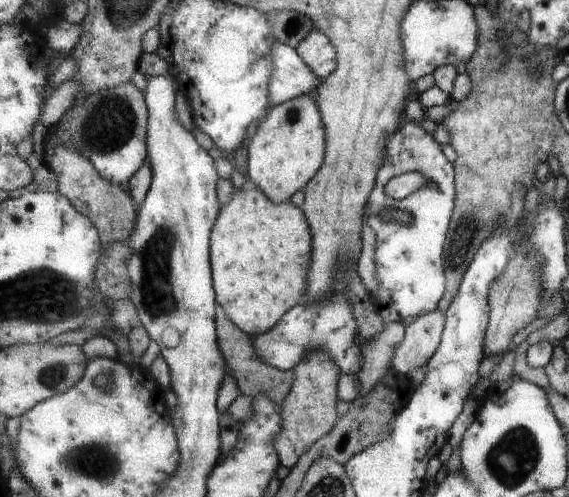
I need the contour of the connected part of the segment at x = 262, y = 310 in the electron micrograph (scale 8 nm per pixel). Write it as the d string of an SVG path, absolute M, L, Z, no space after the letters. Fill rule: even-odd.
M249 175L243 188L235 190L232 199L221 206L210 242L216 298L241 330L257 336L274 329L286 312L307 301L308 274L314 250L312 230L302 207L290 201L274 203Z

